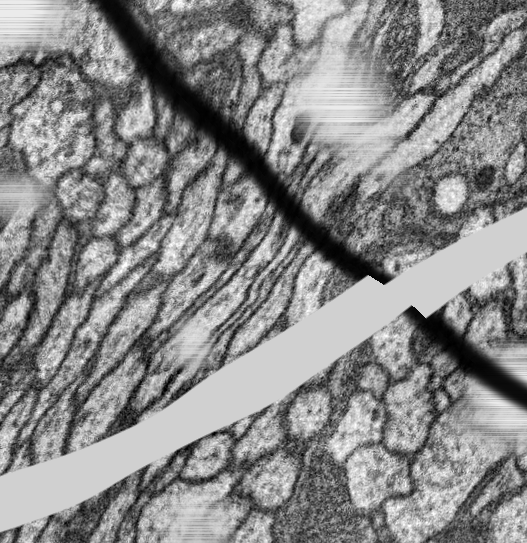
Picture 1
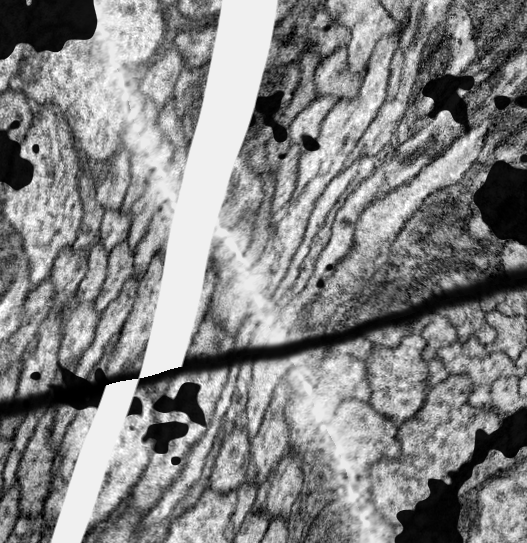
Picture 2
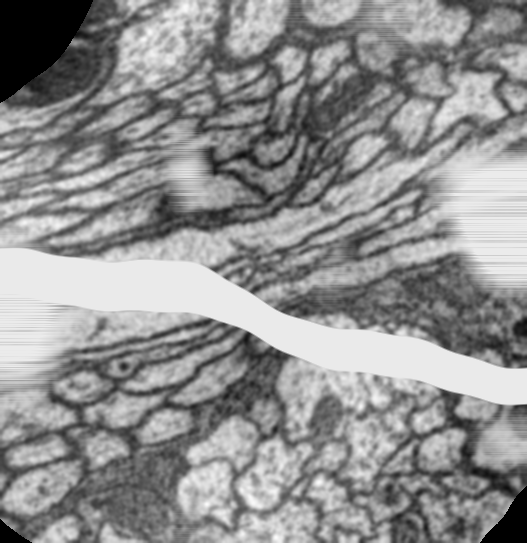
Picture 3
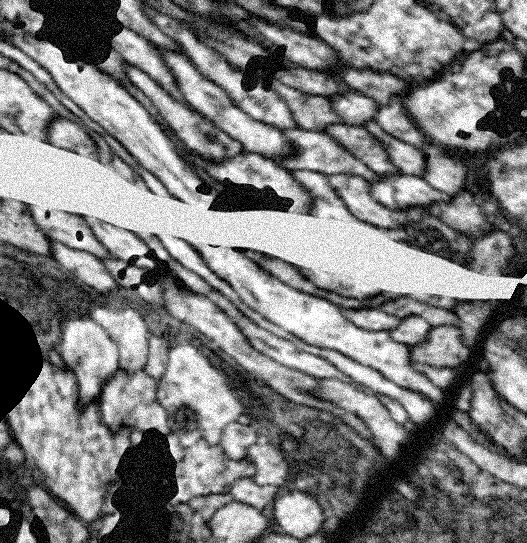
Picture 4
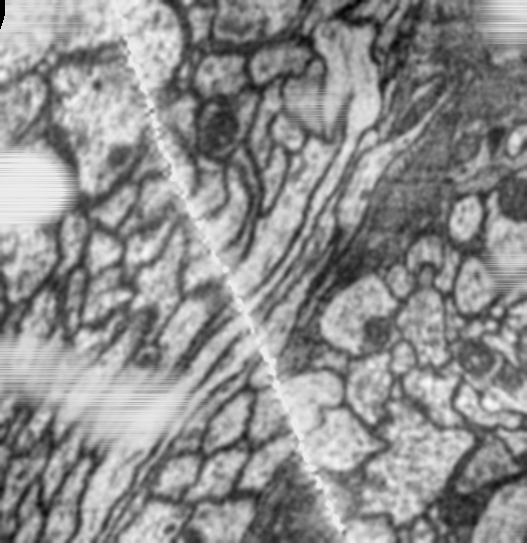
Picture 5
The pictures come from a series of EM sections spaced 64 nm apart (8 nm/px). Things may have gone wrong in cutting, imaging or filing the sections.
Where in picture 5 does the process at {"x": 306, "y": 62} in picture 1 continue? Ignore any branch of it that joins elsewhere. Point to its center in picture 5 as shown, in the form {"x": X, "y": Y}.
{"x": 302, "y": 93}

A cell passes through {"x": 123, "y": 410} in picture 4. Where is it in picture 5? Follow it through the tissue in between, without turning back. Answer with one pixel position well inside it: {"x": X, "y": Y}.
{"x": 369, "y": 382}

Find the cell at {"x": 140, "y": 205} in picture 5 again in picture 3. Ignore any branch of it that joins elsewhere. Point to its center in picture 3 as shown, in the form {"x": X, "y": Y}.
{"x": 266, "y": 86}

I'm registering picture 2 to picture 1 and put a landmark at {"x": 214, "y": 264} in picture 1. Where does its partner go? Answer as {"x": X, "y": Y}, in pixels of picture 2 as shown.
{"x": 230, "y": 318}

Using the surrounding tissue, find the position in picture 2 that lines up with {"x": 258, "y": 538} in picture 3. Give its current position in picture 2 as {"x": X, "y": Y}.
{"x": 423, "y": 439}

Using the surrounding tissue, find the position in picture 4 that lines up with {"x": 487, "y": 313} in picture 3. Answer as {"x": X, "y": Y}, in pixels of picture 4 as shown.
{"x": 346, "y": 499}

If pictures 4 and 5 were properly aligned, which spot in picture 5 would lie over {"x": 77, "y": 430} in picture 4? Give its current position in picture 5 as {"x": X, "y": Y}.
{"x": 405, "y": 455}

